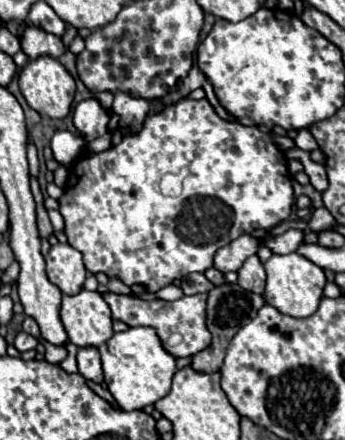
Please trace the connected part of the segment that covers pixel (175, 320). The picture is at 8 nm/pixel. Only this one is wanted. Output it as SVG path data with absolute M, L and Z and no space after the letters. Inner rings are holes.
M105 294L103 296L113 312L115 320L125 322L127 326L151 326L157 330L159 338L163 340L163 346L169 354L173 354L175 358L179 356L193 356L195 352L207 348L207 344L211 342L211 334L207 332L205 326L205 302L207 302L207 294L195 294L195 296L183 296L175 302L167 302L167 300L143 300L143 298L131 298L131 296L121 296L121 294ZM173 332L179 332L183 336L181 344L171 346L167 344L169 336Z

